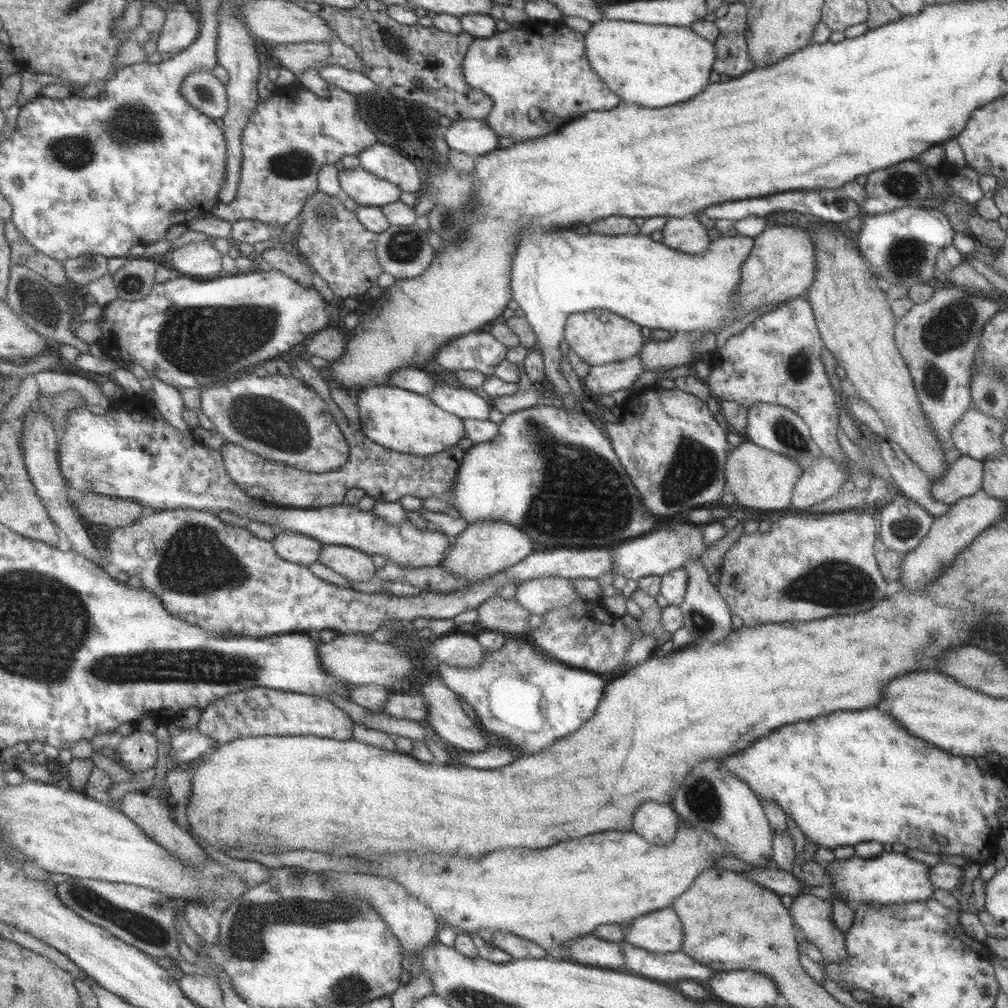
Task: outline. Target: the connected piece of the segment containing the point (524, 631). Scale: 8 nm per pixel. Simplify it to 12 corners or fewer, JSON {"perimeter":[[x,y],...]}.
{"perimeter":[[498,595],[477,611],[488,630],[529,636],[531,612]]}

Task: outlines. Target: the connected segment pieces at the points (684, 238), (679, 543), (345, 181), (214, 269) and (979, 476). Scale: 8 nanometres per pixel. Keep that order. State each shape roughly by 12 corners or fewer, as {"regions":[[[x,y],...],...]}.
{"regions":[[[693,215],[667,217],[666,246],[702,254],[708,229]],[[686,522],[609,549],[613,574],[664,576],[709,546]],[[363,166],[342,167],[344,192],[360,205],[385,207],[405,191]],[[213,239],[174,250],[173,267],[187,276],[216,279],[224,255]],[[962,455],[931,484],[934,500],[976,494],[984,464]]]}

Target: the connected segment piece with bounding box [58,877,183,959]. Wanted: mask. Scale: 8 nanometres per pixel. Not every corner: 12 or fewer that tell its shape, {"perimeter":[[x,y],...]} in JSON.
{"perimeter":[[71,877],[69,908],[154,957],[183,958],[180,901]]}

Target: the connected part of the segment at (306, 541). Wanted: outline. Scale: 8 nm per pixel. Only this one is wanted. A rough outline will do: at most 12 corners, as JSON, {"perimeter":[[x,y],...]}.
{"perimeter":[[290,531],[277,532],[274,544],[286,560],[309,567],[328,545]]}

